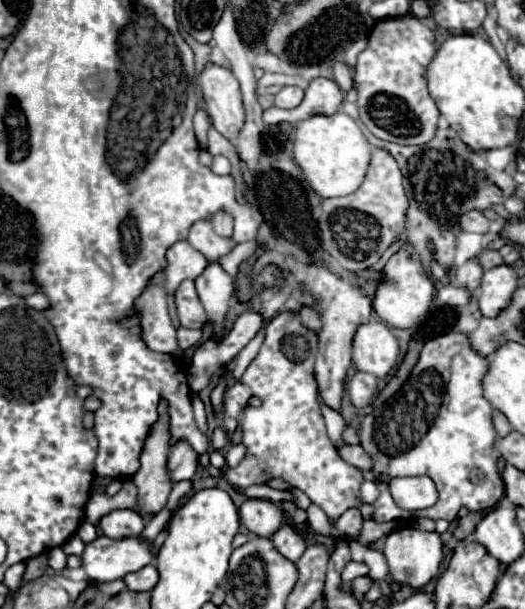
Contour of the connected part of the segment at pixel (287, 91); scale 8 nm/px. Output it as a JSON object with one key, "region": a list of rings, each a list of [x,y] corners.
{"region":[[[282,87],[276,93],[276,107],[292,109],[292,107],[298,107],[300,101],[302,101],[302,89],[300,87]]]}

